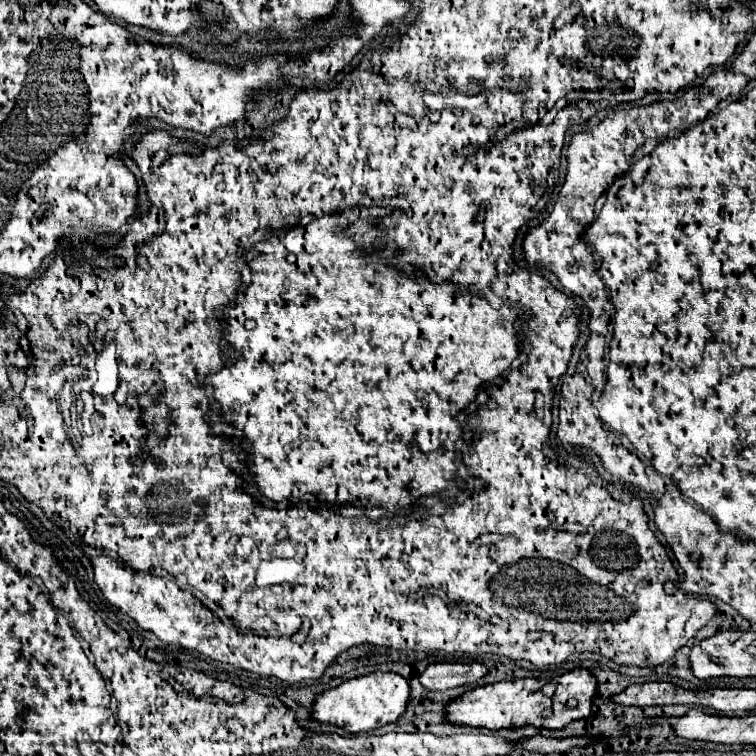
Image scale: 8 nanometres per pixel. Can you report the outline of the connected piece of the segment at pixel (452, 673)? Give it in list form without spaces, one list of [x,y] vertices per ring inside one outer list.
[[[437,662],[425,668],[419,676],[419,682],[429,690],[447,690],[455,686],[463,686],[479,680],[485,674],[483,664],[453,664],[453,662]]]

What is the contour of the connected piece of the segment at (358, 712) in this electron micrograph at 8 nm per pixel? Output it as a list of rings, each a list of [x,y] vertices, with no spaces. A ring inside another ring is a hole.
[[[373,672],[367,676],[347,680],[341,686],[319,694],[313,702],[311,718],[317,722],[341,726],[347,732],[357,734],[395,722],[405,712],[407,702],[409,702],[409,684],[405,678],[393,672]]]

